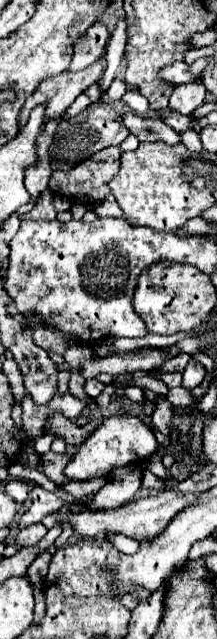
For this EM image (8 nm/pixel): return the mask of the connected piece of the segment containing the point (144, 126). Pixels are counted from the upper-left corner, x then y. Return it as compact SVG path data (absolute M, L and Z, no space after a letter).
M121 114L119 116L123 120L123 124L129 128L131 134L135 134L141 142L149 140L163 140L169 144L177 144L179 142L179 132L175 132L173 128L169 128L161 118L143 118L137 114Z

